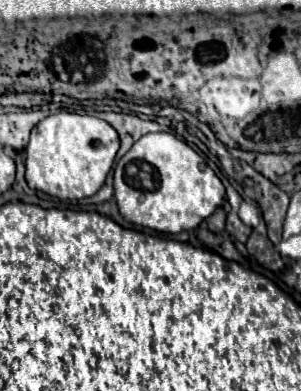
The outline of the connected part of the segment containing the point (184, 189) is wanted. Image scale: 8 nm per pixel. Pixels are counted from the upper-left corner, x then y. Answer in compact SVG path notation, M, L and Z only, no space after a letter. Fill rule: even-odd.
M148 133L116 163L114 197L124 219L162 233L198 227L224 201L224 185L204 159L172 133Z

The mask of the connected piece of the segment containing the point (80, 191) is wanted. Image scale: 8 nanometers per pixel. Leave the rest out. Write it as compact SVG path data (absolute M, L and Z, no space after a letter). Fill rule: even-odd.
M68 111L48 115L30 133L30 143L26 147L26 181L32 189L52 197L90 197L104 185L118 147L118 133L104 119Z

